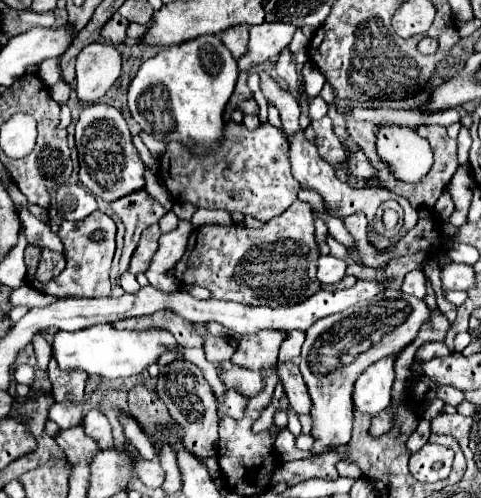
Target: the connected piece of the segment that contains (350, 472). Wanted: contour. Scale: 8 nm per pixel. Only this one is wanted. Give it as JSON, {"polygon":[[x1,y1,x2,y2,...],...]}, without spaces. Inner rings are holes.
{"polygon":[[340,460,336,464,336,470,338,470,338,476,346,476,346,478,360,478,362,472,358,472,358,466,356,464,348,464,346,460]]}

